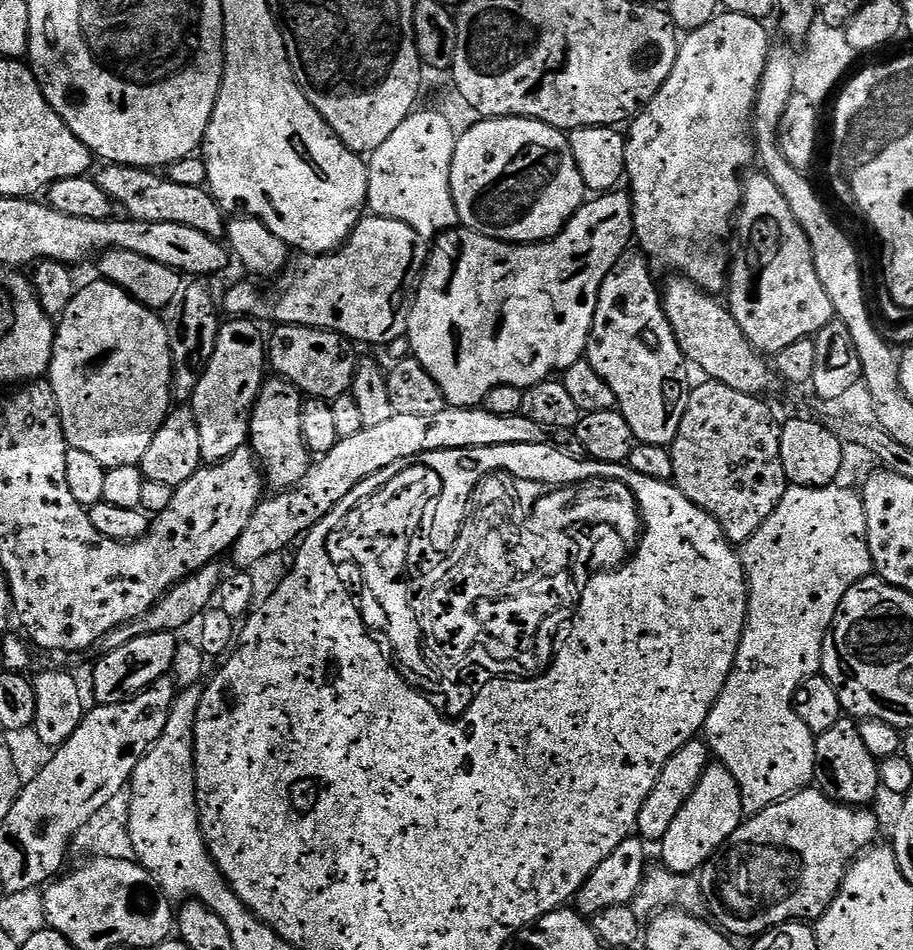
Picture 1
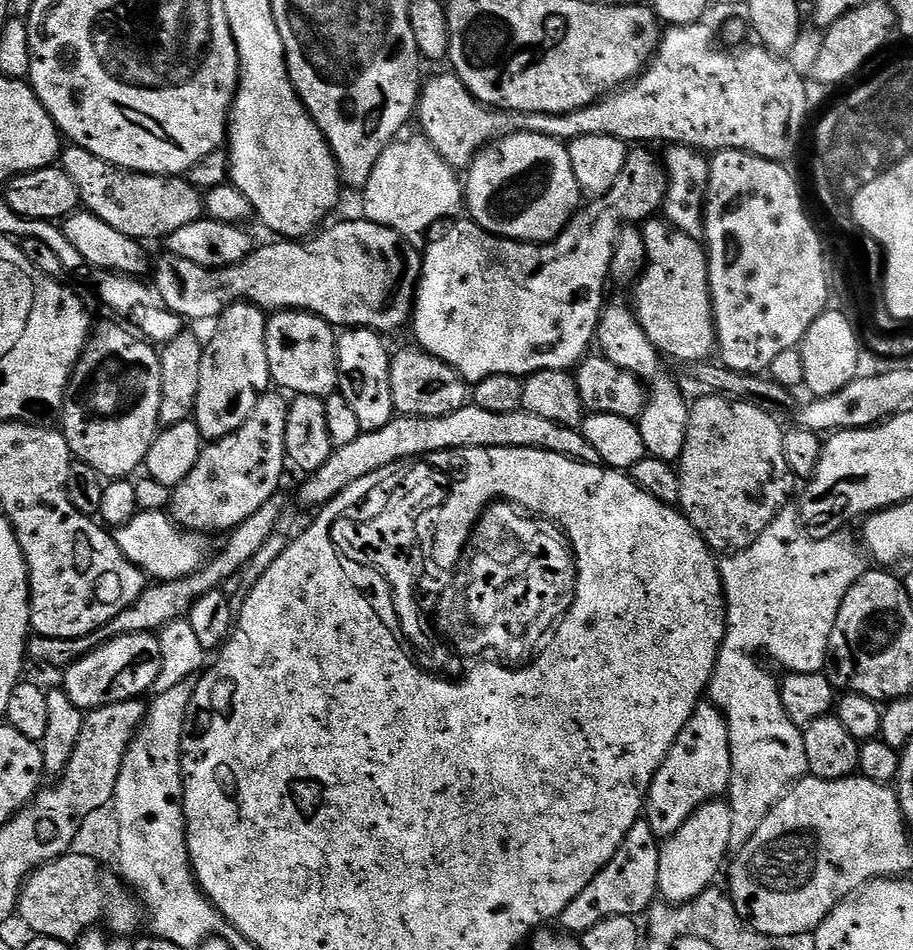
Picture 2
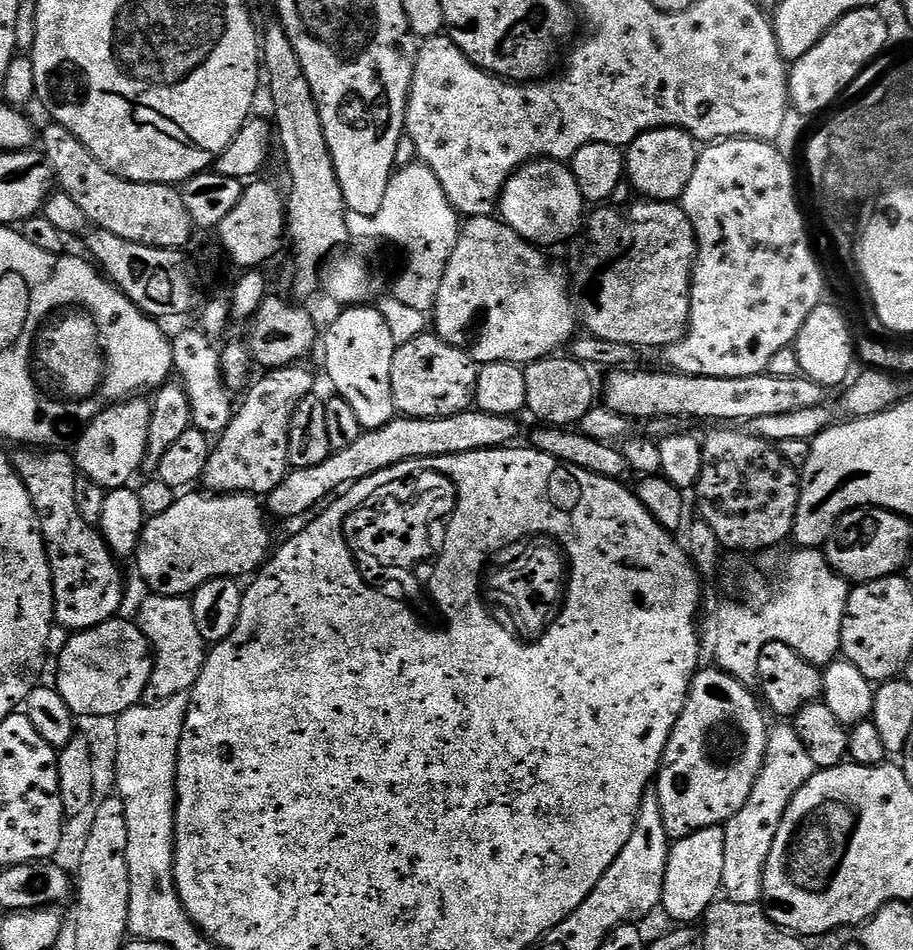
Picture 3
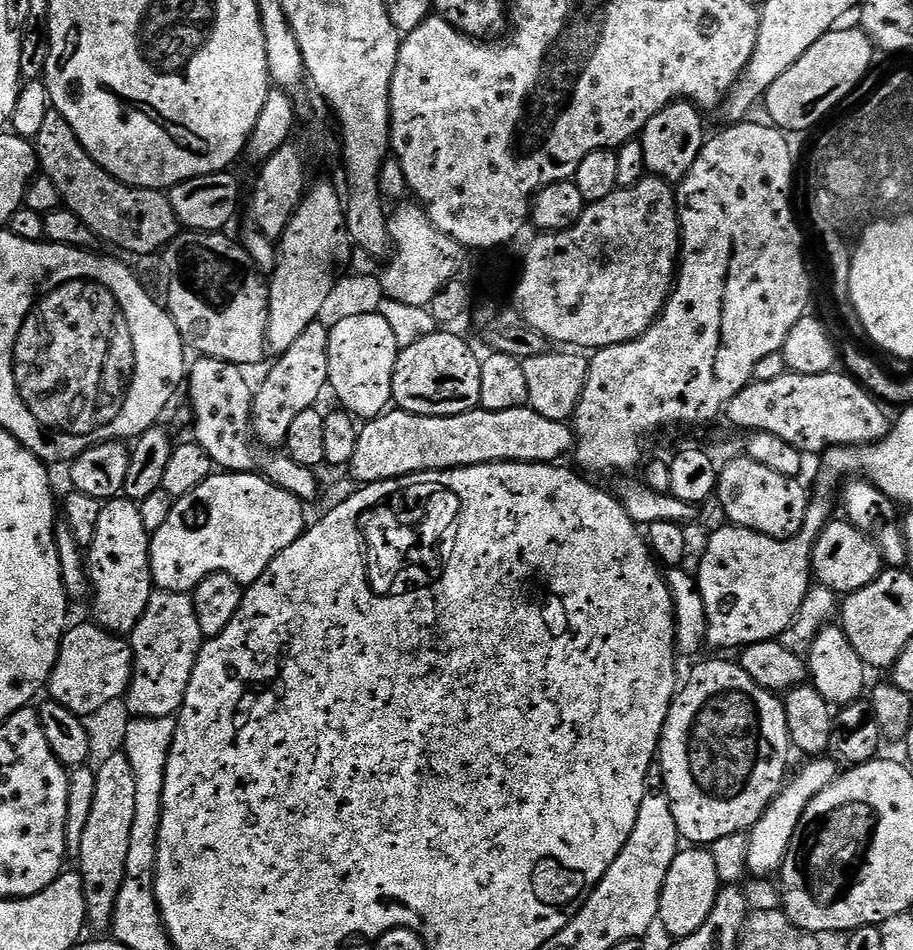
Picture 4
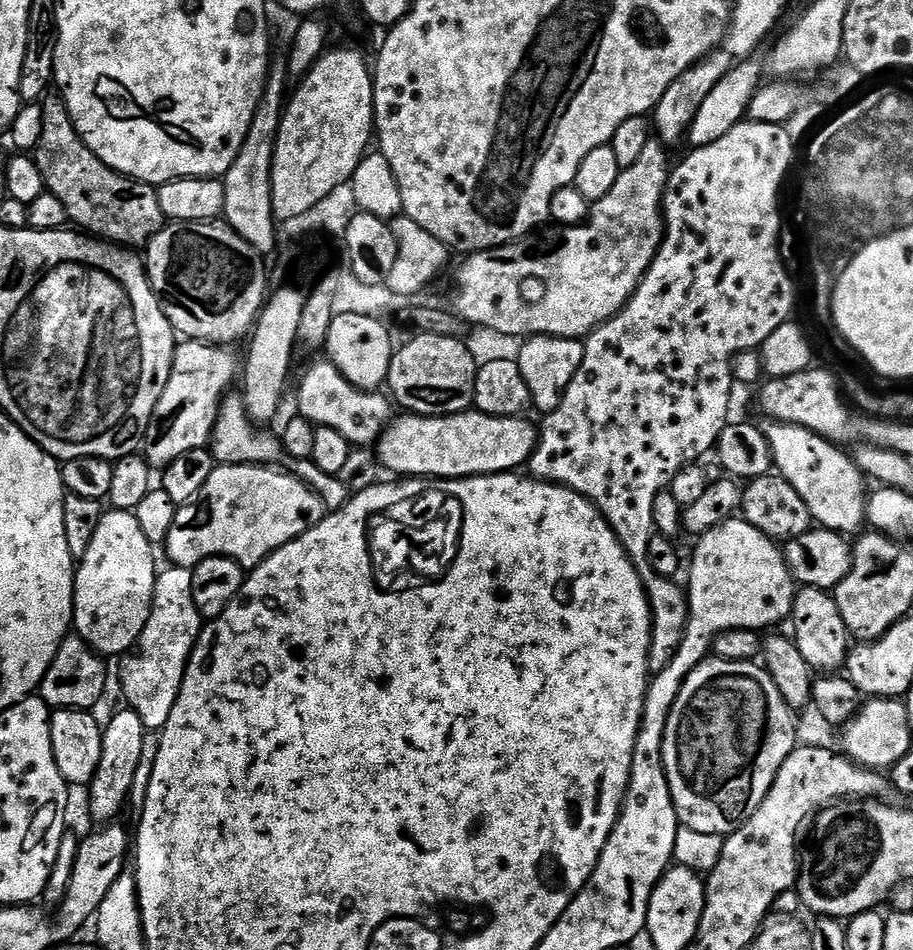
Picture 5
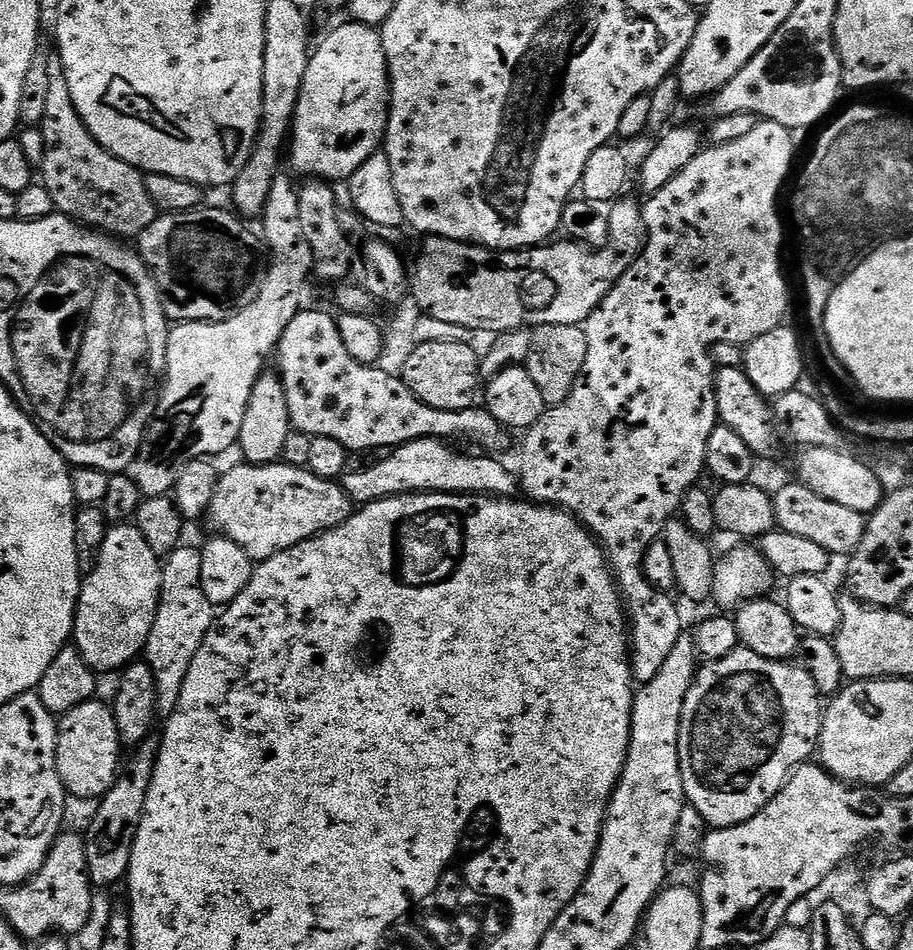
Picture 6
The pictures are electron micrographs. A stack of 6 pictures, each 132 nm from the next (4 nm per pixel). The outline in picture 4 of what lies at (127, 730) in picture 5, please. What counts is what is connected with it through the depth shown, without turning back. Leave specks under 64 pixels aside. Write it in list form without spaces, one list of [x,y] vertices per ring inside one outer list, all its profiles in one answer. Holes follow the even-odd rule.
[[[123,751],[114,753],[95,769],[93,805],[82,833],[78,851],[78,871],[84,880],[84,893],[88,907],[88,924],[91,927],[111,929],[116,899],[126,875],[128,847],[134,826],[134,802],[136,801],[136,775]]]

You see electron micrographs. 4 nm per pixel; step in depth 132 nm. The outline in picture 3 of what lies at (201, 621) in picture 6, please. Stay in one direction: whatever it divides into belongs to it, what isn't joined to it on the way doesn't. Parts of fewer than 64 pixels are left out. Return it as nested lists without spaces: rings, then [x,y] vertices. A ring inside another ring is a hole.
[[[150,594],[141,604],[136,623],[152,647],[153,666],[150,682],[144,691],[147,703],[164,701],[180,692],[188,692],[196,684],[204,668],[208,646],[194,623],[191,599],[182,596]]]

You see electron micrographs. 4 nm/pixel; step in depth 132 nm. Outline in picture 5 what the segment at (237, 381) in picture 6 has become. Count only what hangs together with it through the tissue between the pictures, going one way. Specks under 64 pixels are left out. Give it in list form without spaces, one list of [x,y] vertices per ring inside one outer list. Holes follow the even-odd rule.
[[[189,340],[177,343],[172,373],[166,382],[166,390],[162,390],[162,398],[158,398],[158,406],[154,406],[154,414],[148,423],[148,430],[144,434],[142,455],[153,469],[167,468],[174,458],[179,458],[189,450],[208,448],[212,443],[212,431],[219,416],[220,404],[223,403],[226,393],[232,387],[232,379],[238,376],[238,356],[224,346],[206,344],[199,340]]]

